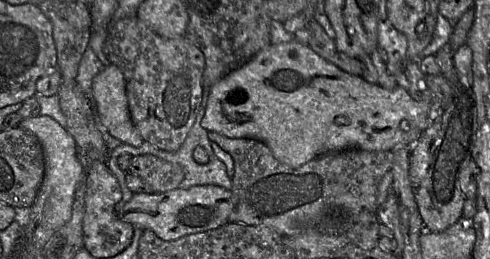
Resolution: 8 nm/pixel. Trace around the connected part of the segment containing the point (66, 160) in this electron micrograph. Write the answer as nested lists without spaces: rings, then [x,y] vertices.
[[[39,115],[23,119],[18,128],[30,131],[39,139],[45,160],[42,184],[32,206],[24,216],[31,217],[37,224],[55,231],[70,221],[76,188],[85,177],[84,167],[77,157],[75,140],[50,116]]]

